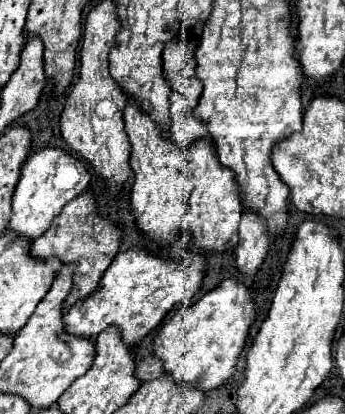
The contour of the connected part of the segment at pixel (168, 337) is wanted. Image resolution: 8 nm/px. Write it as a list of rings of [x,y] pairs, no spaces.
[[[233,279],[205,293],[197,303],[181,309],[153,339],[153,355],[163,361],[165,373],[179,385],[209,393],[223,385],[233,373],[239,353],[245,347],[249,327],[255,321],[251,291]]]

